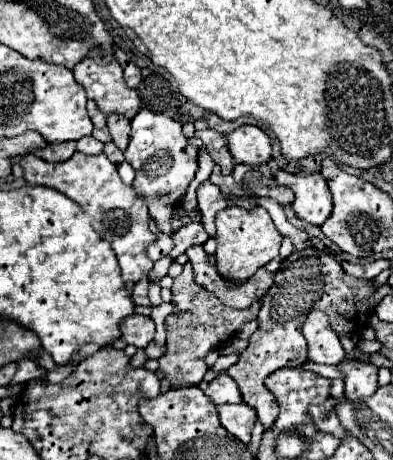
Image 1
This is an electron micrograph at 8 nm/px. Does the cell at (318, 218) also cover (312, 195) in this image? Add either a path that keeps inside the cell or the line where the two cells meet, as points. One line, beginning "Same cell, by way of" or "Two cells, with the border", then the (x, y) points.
Same cell, by way of (314, 206)

